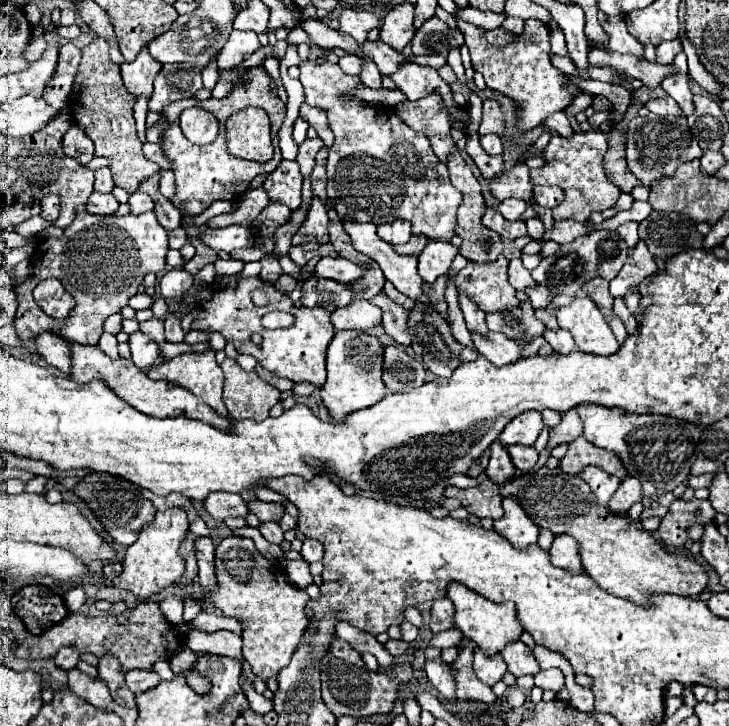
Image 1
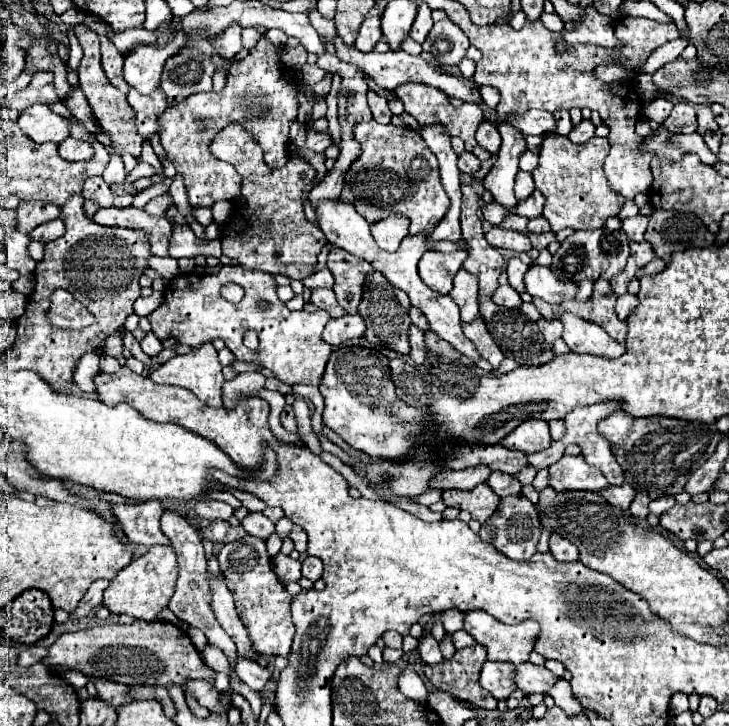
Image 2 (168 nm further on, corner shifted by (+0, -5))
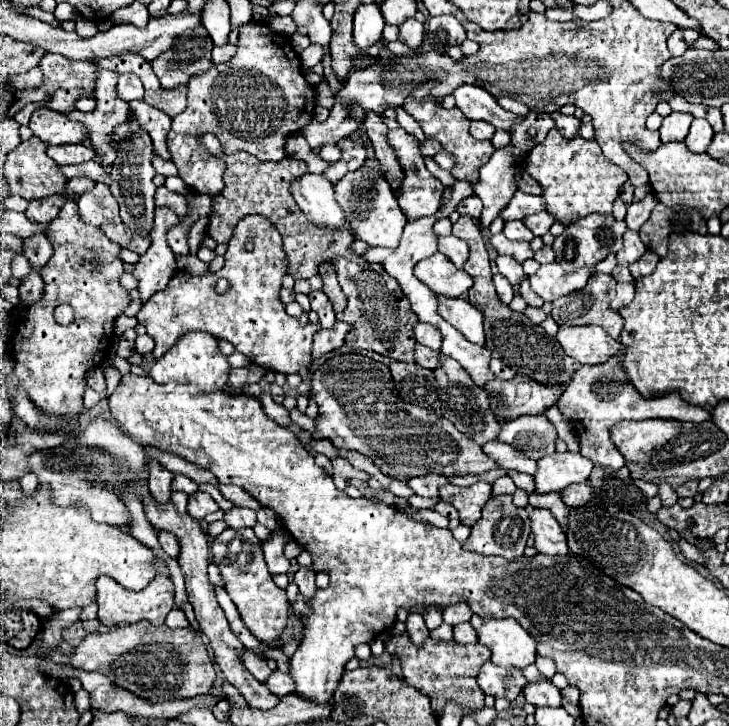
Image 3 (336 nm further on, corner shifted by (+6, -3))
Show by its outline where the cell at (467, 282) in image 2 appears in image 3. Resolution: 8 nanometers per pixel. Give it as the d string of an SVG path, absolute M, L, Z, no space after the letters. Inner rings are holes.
M439 236L437 244L439 244L441 254L445 254L457 268L463 268L465 260L469 256L469 248L463 240L459 240L455 236Z

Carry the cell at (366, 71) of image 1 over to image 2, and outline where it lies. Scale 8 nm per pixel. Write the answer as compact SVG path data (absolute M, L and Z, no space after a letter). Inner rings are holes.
M369 90L367 100L369 100L369 108L373 112L373 120L377 120L379 124L389 124L393 114L391 114L391 110L387 106L387 98L383 98L383 96L375 94L373 90Z

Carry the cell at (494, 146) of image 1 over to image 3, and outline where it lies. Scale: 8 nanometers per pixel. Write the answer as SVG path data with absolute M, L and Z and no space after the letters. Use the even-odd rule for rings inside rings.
M471 122L471 130L469 130L477 140L491 140L495 134L495 128L485 124L485 122Z

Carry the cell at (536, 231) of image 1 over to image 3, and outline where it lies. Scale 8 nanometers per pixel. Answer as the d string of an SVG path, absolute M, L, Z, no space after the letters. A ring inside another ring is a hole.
M539 212L539 214L533 214L533 216L527 216L523 218L523 224L535 234L535 236L543 236L549 232L549 228L557 222L555 216L549 216L549 212Z

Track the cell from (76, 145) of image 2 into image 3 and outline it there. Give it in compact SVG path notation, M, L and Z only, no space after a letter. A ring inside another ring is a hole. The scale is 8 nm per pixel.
M65 144L65 146L49 146L47 156L57 164L79 164L95 158L95 150L83 144Z

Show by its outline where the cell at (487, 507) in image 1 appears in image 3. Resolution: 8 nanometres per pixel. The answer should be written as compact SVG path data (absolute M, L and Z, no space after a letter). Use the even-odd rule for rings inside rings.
M475 482L473 486L461 488L453 484L445 484L439 488L441 500L453 504L459 510L459 520L465 526L473 526L481 518L481 508L491 498L491 484Z

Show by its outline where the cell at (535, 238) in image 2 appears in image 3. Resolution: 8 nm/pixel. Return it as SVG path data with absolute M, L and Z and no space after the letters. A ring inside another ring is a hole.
M505 222L503 234L511 240L527 240L527 242L533 240L533 234L527 230L527 226L523 222Z

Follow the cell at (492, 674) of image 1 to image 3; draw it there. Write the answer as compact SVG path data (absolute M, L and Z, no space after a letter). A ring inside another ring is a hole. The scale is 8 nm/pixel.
M485 662L479 670L477 682L485 694L491 694L495 698L507 698L513 702L521 688L527 684L523 672L519 668L503 668L495 666L493 662Z

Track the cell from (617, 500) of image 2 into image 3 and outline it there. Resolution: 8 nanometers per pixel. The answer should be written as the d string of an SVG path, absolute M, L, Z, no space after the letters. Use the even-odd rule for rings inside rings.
M573 484L565 488L565 492L559 492L565 506L581 506L587 500L591 500L591 488L587 484Z

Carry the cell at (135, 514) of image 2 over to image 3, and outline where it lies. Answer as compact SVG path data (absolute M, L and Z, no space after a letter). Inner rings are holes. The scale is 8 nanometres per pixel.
M159 532L159 544L161 544L161 548L165 550L167 556L171 556L171 558L179 556L179 540L177 540L177 536L173 536L169 532Z

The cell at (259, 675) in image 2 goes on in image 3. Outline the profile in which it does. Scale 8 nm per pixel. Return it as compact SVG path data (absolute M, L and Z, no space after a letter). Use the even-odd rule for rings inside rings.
M275 670L265 684L267 684L267 688L269 688L273 694L277 694L277 696L295 694L295 692L293 692L293 678L291 678L289 674L279 672L279 670Z

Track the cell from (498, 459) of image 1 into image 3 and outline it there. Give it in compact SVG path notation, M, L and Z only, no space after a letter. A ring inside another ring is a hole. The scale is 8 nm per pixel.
M501 476L493 482L493 496L501 496L501 494L513 494L515 492L515 484L509 476Z

